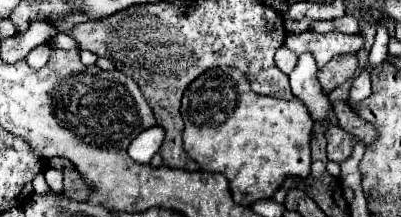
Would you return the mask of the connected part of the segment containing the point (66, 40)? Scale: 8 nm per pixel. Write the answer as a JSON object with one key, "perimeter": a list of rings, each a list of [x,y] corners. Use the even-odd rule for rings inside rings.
{"perimeter":[[[60,32],[56,38],[52,38],[50,46],[52,48],[62,48],[62,50],[78,50],[78,42],[66,32]]]}

